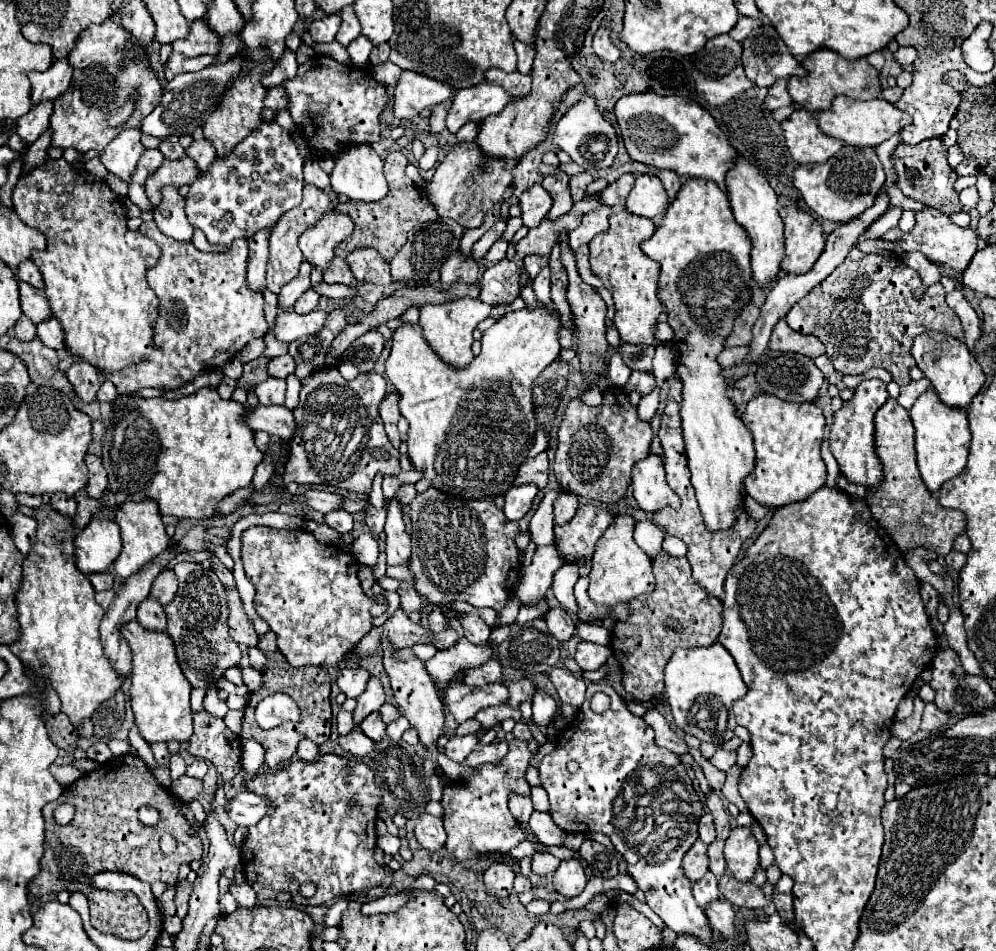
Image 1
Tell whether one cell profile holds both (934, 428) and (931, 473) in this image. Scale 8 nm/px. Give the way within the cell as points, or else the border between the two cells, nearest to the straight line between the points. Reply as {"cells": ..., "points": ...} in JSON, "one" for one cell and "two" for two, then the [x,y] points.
{"cells":"one","points":[[936,452]]}

